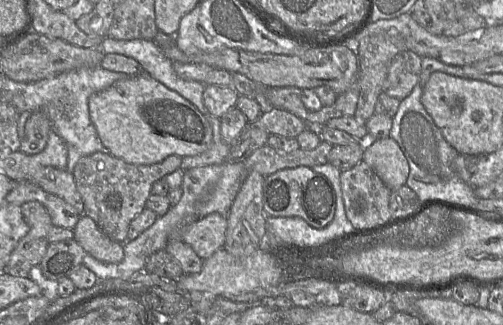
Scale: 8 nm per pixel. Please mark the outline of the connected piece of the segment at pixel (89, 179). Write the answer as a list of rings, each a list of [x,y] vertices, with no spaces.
[[[96,152],[81,157],[76,163],[73,176],[78,192],[84,202],[84,215],[92,218],[99,228],[112,240],[124,243],[127,240],[128,227],[130,222],[146,208],[146,200],[152,194],[152,185],[159,179],[178,170],[182,163],[182,157],[171,155],[163,161],[152,165],[136,165],[127,163],[110,153]]]

